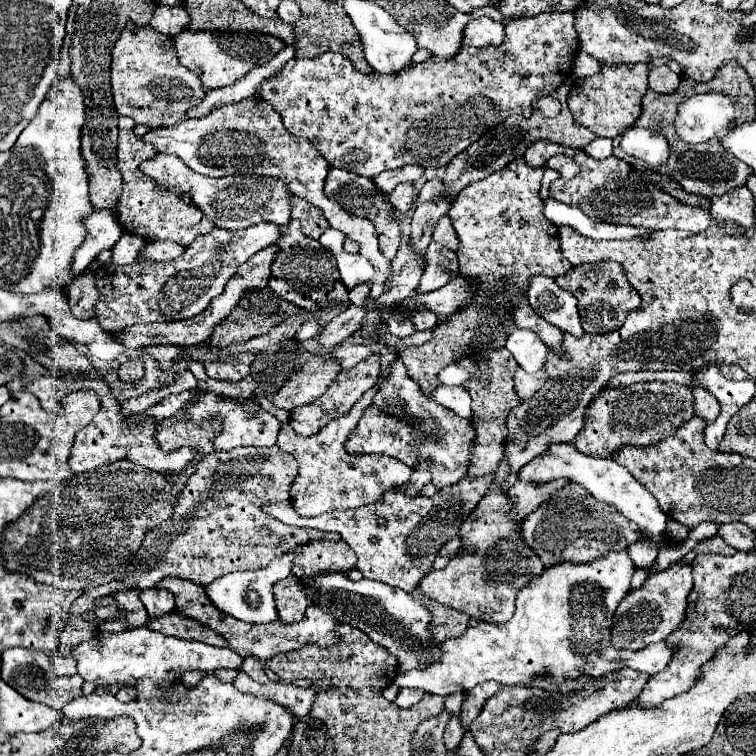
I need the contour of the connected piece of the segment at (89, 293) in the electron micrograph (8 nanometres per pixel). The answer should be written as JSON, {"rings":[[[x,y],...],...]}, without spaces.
{"rings":[[[85,270],[67,288],[69,308],[75,318],[89,320],[89,318],[95,318],[95,302],[97,300],[99,300],[99,292],[95,286],[95,276],[91,270]]]}

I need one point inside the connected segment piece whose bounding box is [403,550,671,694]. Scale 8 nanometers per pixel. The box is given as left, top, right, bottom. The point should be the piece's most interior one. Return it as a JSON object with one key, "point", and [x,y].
{"point":[561,629]}

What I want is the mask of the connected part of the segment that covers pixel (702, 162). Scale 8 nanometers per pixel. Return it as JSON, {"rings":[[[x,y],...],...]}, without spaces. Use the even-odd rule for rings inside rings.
{"rings":[[[669,140],[669,148],[671,148],[671,156],[667,160],[667,164],[659,166],[659,172],[665,176],[671,176],[673,180],[677,180],[685,192],[691,194],[701,194],[701,196],[721,196],[737,186],[743,186],[747,182],[747,178],[753,174],[753,168],[749,168],[745,162],[737,160],[735,156],[731,156],[731,152],[727,152],[719,140],[709,140],[705,144],[685,144],[681,140]]]}

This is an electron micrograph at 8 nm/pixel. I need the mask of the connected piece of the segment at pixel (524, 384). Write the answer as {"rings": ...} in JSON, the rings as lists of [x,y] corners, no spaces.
{"rings":[[[519,368],[513,376],[513,382],[515,382],[515,392],[521,398],[521,402],[529,400],[545,384],[545,380],[547,380],[547,376],[543,370],[537,372],[537,376],[529,376],[529,374],[521,372],[521,368]]]}

